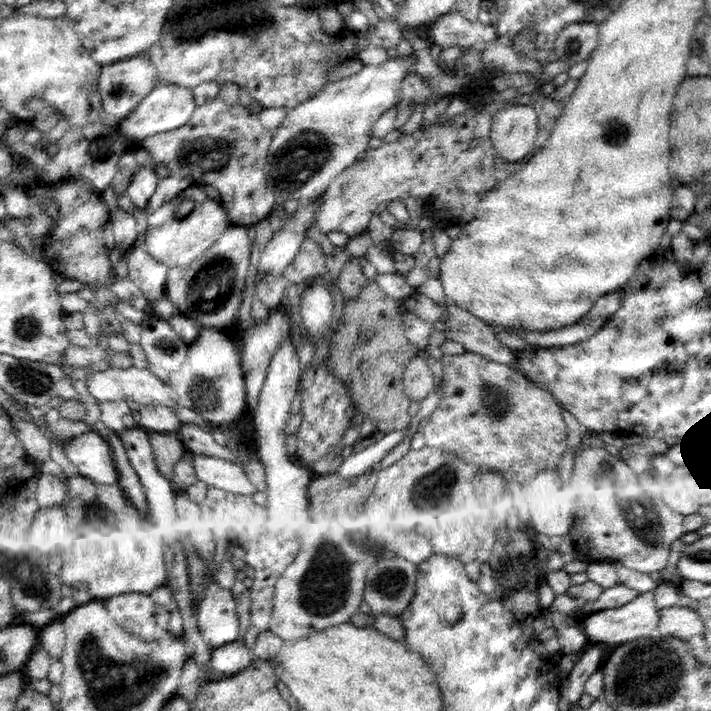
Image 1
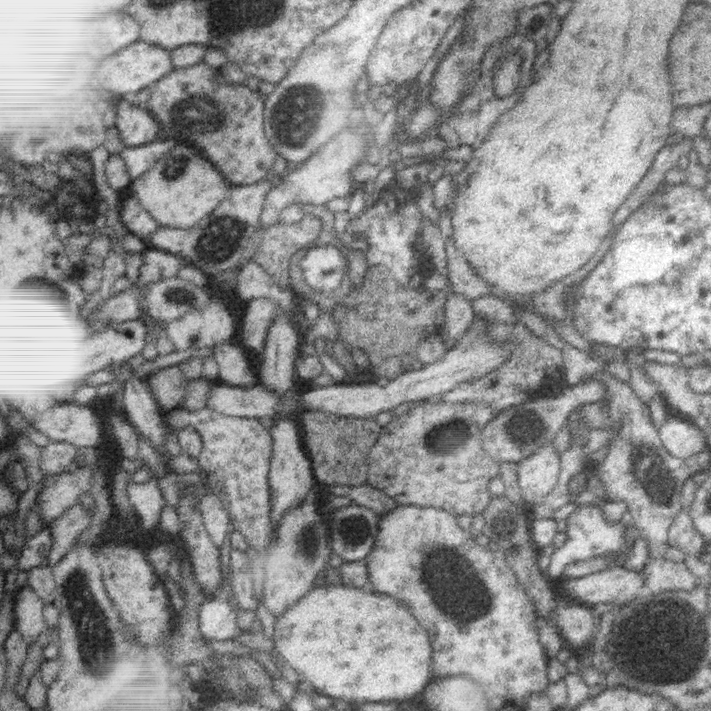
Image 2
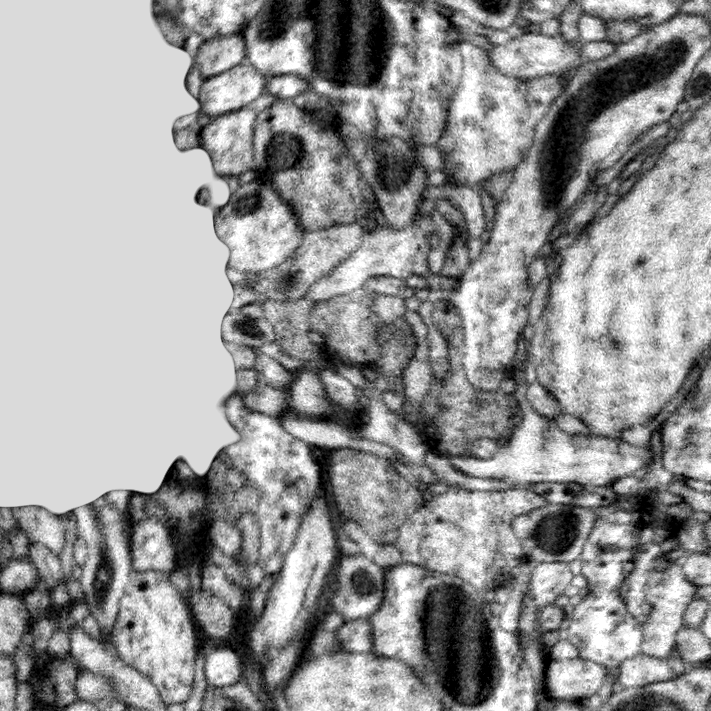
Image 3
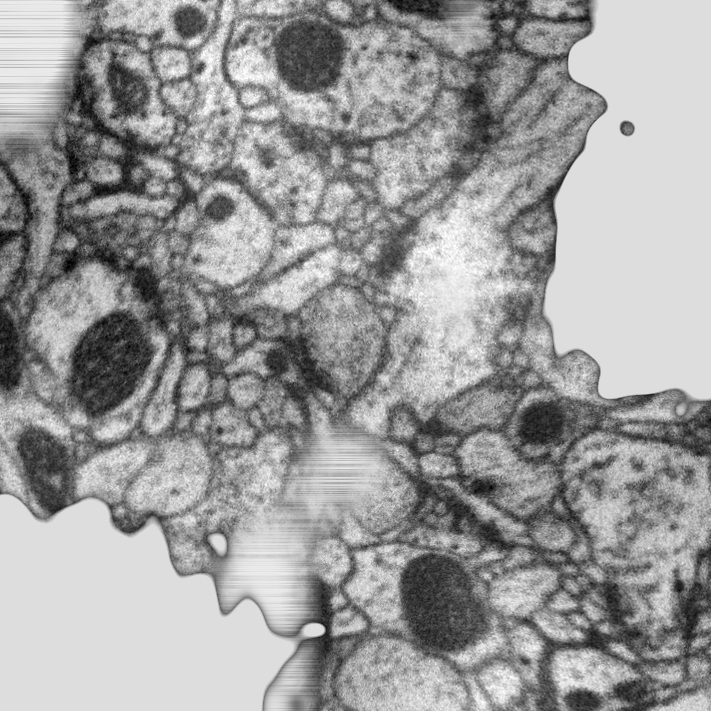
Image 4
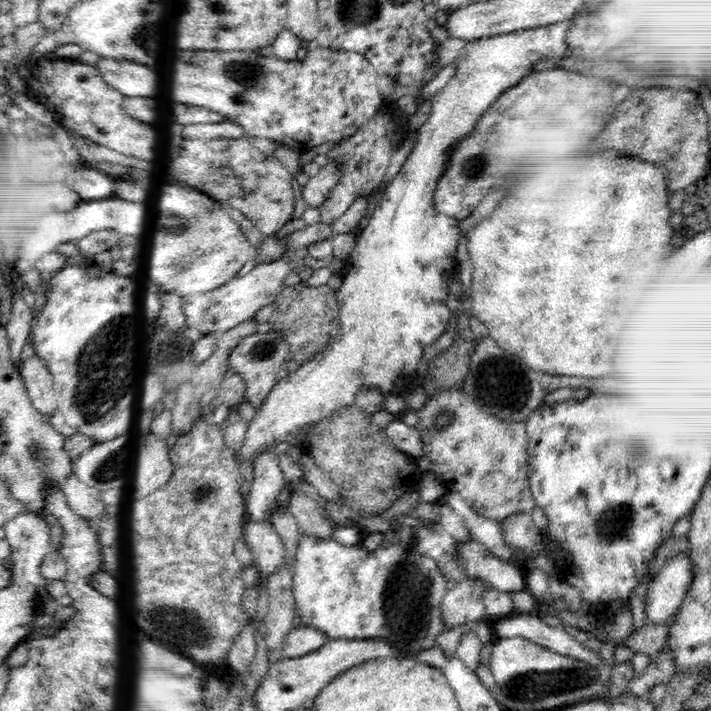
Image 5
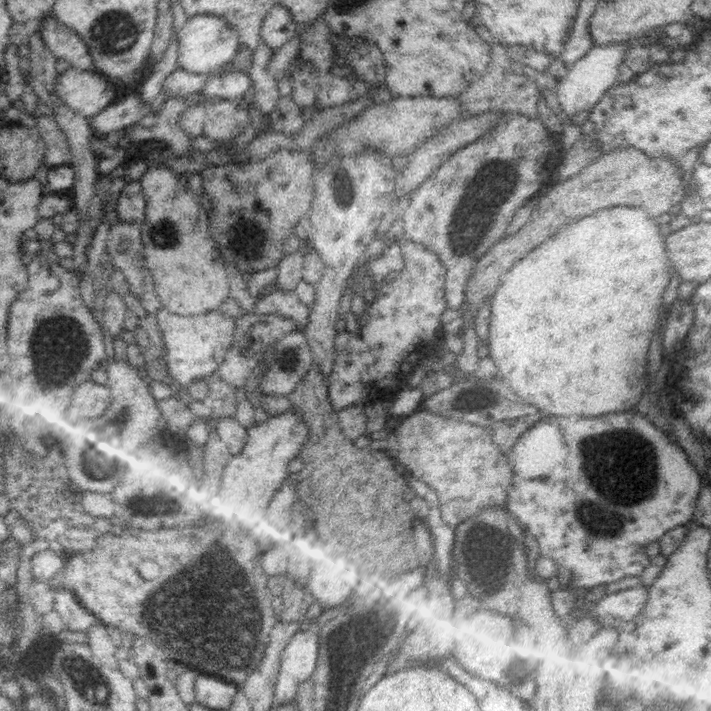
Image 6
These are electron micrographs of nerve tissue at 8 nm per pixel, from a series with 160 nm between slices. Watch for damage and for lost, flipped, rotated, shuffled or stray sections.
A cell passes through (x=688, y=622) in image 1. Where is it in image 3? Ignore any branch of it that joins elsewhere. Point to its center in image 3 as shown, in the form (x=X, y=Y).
(x=641, y=669)

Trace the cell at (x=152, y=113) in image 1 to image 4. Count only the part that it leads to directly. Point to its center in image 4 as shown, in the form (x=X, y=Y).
(x=182, y=96)

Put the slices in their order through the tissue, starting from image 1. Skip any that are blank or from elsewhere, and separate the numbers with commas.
1, 2, 3, 4, 5, 6

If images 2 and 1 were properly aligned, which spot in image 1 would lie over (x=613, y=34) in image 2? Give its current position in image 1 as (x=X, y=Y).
(x=614, y=105)

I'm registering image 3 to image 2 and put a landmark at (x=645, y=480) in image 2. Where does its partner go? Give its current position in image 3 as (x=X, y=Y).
(x=661, y=587)

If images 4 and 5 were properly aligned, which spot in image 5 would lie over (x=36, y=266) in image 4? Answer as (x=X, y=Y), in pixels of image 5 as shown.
(x=18, y=270)

